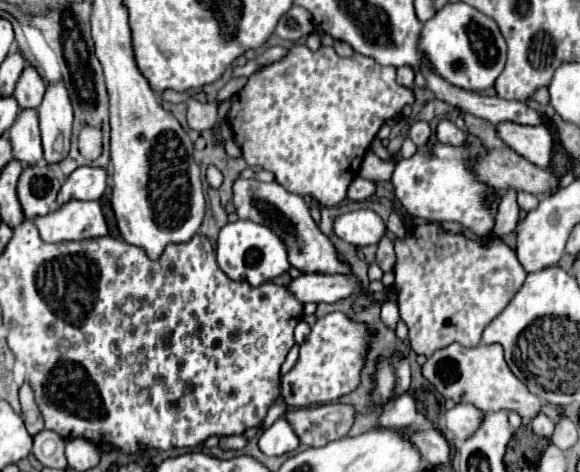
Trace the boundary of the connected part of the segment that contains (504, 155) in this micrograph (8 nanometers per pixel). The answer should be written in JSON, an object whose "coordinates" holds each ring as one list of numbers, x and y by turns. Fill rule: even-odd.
{"coordinates":[[463,112,463,120,465,120,465,128,475,134,477,138,481,138,487,146,487,156,483,156,475,170,477,170,477,178,481,182,489,182,491,186,495,186,497,190,507,190,507,188,513,188,517,192,529,192,529,194,535,194,535,196,549,196,549,194,555,194,559,190,559,178,551,172,551,170,543,170,543,168,537,168,535,164,527,162,523,156,519,156,517,152,513,152,503,140,497,138,497,132,495,132,495,124,489,124,487,120,483,118,477,118,473,114,467,114]]}

